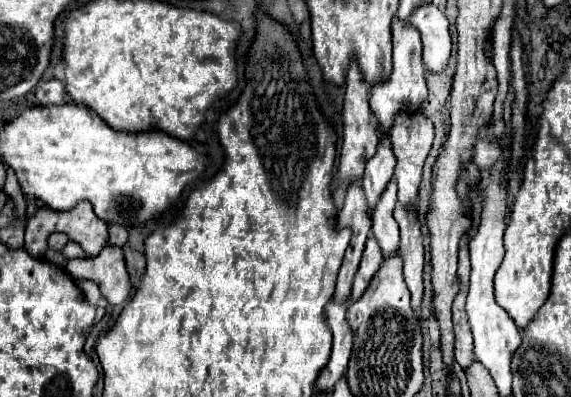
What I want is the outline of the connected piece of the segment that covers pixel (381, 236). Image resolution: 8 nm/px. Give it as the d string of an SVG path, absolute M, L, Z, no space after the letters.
M394 180L386 188L386 194L382 194L382 200L374 208L372 214L372 234L378 240L382 248L384 258L392 258L398 254L398 244L400 244L400 234L398 234L398 222L394 220L394 208L396 208L396 186Z

